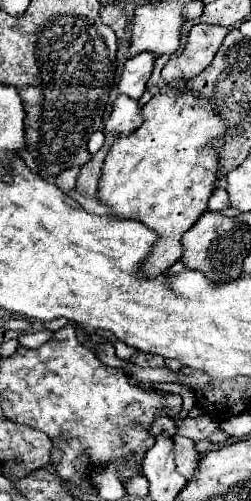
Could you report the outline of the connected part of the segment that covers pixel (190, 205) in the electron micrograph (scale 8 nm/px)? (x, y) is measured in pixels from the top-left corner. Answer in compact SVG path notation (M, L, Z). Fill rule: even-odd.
M181 92L175 96L157 94L141 108L141 114L143 124L133 134L117 138L111 146L103 162L97 198L111 208L113 218L141 220L147 228L157 232L157 244L153 244L153 252L149 252L143 262L143 272L145 276L159 276L177 262L183 252L179 242L181 236L207 210L207 202L215 190L219 162L219 154L209 146L209 140L219 140L219 136L225 134L225 122L217 116L215 104L211 100L203 100L195 92Z

